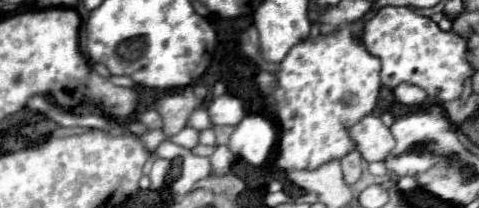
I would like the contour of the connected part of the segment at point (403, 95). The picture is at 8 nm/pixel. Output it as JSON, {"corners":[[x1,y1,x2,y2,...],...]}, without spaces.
{"corners":[[398,86,394,88,394,96,400,104,406,104,406,106,424,106,426,102,426,92,424,90,418,90,416,86]]}

